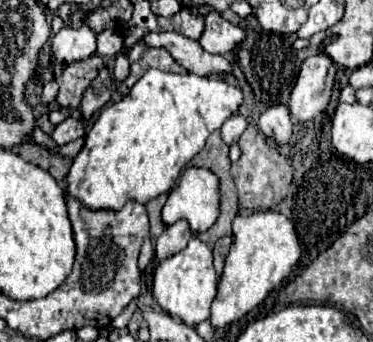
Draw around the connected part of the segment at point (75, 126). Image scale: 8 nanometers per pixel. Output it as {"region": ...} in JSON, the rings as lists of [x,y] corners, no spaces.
{"region":[[[65,118],[59,126],[55,126],[55,130],[51,134],[51,138],[55,140],[57,146],[69,144],[81,136],[85,136],[85,126],[81,120],[75,120],[75,118]]]}

